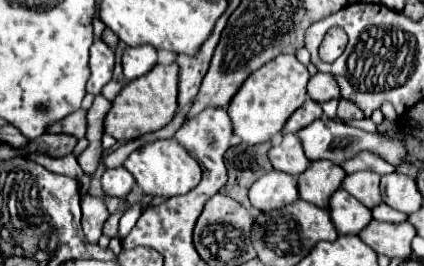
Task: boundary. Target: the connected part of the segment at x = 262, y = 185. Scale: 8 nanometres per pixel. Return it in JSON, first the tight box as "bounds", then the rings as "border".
{"bounds":[250,170,298,210],"border":[[[270,170],[262,174],[250,188],[250,202],[256,210],[272,210],[298,200],[296,178]]]}

